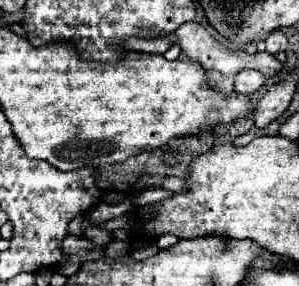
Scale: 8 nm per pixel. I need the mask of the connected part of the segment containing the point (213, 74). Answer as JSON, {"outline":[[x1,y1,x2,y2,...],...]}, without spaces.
{"outline":[[186,22,186,24,182,24,176,32,176,44,182,48,182,52,190,58,190,60,194,60,194,62,200,62,204,68,206,68,206,72,208,72,208,82,210,82,210,86,212,88,218,88,218,90,222,90,222,92,232,92,234,90,234,76,242,70,242,68,264,68,264,74,270,78,270,76,274,76,282,66,280,66,280,62,272,56,272,54,268,54,268,52,258,52,258,54,246,54,246,52,242,52,242,50,232,50,232,48,226,48,224,44,220,44,218,40,214,40,210,34,208,34,208,30,202,26,202,24,198,24,198,22]]}

